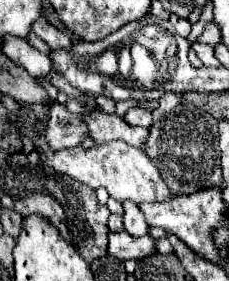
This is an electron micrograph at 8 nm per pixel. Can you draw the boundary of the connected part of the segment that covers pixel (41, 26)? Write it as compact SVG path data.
M43 17L39 21L35 21L33 25L33 33L39 35L51 49L71 49L73 47L73 39L65 33L61 33L59 29L55 29L49 21L45 21Z

